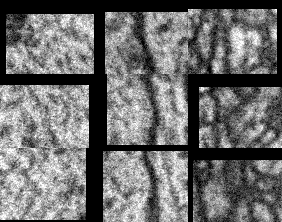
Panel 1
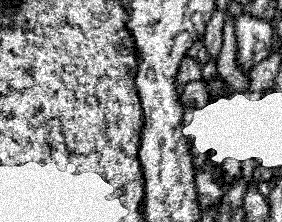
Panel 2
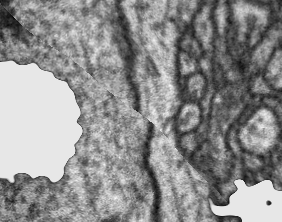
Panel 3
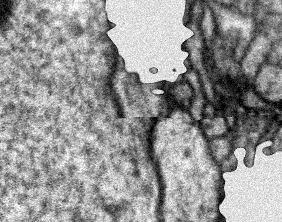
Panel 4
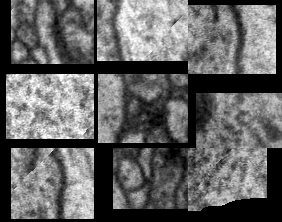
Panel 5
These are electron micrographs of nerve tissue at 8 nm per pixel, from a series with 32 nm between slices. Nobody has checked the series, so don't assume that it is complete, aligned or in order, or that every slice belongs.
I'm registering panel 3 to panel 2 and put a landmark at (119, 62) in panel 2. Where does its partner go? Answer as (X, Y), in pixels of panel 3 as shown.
(114, 48)

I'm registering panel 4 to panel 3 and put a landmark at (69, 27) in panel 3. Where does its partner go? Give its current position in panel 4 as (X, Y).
(63, 43)

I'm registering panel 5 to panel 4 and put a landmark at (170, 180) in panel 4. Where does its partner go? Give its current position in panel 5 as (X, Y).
(251, 27)

